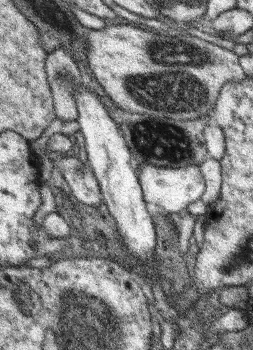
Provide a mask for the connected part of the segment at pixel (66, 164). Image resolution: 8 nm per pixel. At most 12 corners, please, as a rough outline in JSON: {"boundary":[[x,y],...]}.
{"boundary":[[62,156],[60,173],[81,204],[97,206],[100,189],[88,164]]}

